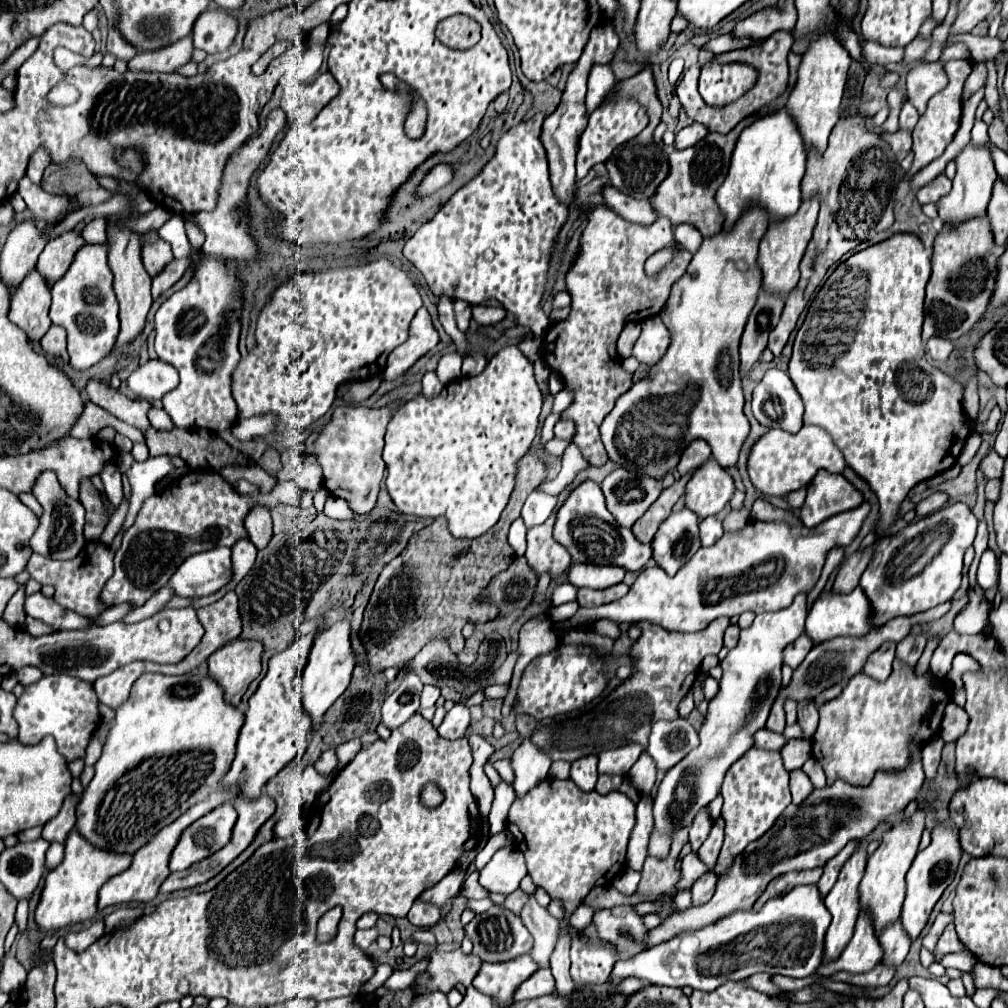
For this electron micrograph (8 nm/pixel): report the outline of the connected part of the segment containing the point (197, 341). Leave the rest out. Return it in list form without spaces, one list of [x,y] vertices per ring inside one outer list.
[[[178,215],[170,217],[158,231],[160,237],[172,245],[174,257],[188,257],[192,263],[198,263],[190,283],[168,297],[156,311],[156,353],[180,373],[178,387],[162,397],[162,407],[176,427],[224,431],[232,427],[238,417],[236,401],[232,397],[232,369],[240,363],[238,339],[244,309],[242,265],[220,261],[200,253],[200,249],[192,249],[184,231],[184,221]]]

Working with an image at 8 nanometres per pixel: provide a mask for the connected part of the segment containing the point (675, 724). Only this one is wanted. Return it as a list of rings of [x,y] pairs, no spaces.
[[[688,719],[656,721],[656,725],[652,725],[646,751],[652,755],[660,771],[668,771],[692,749],[696,749],[696,745],[700,745],[698,731],[690,725]]]

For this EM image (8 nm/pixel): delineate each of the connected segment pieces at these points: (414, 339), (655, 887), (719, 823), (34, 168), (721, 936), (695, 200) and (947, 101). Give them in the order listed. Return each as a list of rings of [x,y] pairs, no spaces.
[[[420,307],[410,323],[408,339],[388,355],[382,377],[386,381],[402,377],[422,355],[432,351],[438,343],[440,343],[440,337],[432,325],[432,319],[426,307]]]
[[[688,828],[679,830],[676,832],[674,841],[672,841],[672,849],[670,849],[668,859],[658,861],[654,857],[648,857],[644,861],[636,895],[652,897],[660,895],[660,893],[672,893],[676,889],[676,885],[682,877],[682,873],[678,869],[678,855],[688,842]]]
[[[718,817],[714,821],[714,827],[708,835],[708,839],[702,843],[702,847],[698,849],[698,855],[700,859],[706,863],[706,867],[712,871],[716,861],[718,861],[718,853],[720,853],[720,847],[722,847],[722,839],[724,839],[724,819]]]
[[[40,149],[40,153],[36,153],[36,157],[32,157],[32,161],[30,161],[30,165],[28,165],[28,177],[36,183],[36,185],[40,185],[42,183],[42,175],[44,175],[44,169],[50,165],[50,159],[48,159],[48,155],[46,155],[46,151],[42,151]]]
[[[800,885],[800,887],[794,887],[784,897],[770,899],[758,913],[754,911],[732,913],[730,917],[724,917],[704,929],[680,933],[678,937],[666,943],[650,947],[644,953],[636,953],[636,957],[630,957],[628,961],[616,961],[612,975],[616,979],[638,977],[638,979],[646,979],[648,983],[670,985],[670,987],[690,985],[700,991],[714,991],[718,985],[726,981],[742,981],[760,971],[768,975],[780,973],[788,977],[808,977],[818,969],[822,961],[824,933],[828,925],[830,925],[830,913],[826,911],[824,899],[820,897],[820,891],[816,889],[816,885]]]
[[[778,99],[778,101],[766,105],[764,109],[760,109],[760,113],[740,121],[728,135],[708,133],[704,137],[704,141],[700,141],[700,143],[696,143],[696,145],[692,145],[692,147],[688,147],[684,151],[672,151],[668,155],[668,163],[670,163],[668,177],[658,185],[656,193],[650,197],[652,209],[656,209],[658,215],[668,217],[672,221],[672,225],[680,225],[680,223],[694,225],[702,233],[702,237],[714,237],[716,233],[720,233],[724,217],[722,217],[722,213],[716,207],[714,193],[722,185],[722,181],[724,181],[724,177],[728,173],[730,157],[732,157],[736,139],[738,139],[738,135],[742,133],[744,127],[754,123],[758,117],[768,115],[768,113],[776,111],[776,109],[780,109],[782,103],[784,103],[784,99]]]
[[[968,59],[948,61],[948,69],[946,69],[948,85],[940,93],[936,93],[934,97],[930,97],[926,111],[914,129],[914,145],[912,145],[914,163],[912,163],[912,169],[908,171],[906,179],[910,179],[918,169],[928,165],[932,159],[940,157],[944,153],[944,149],[948,147],[948,143],[952,141],[954,133],[958,131],[960,115],[962,115],[962,85],[964,85],[966,77],[970,75],[970,71],[972,71],[972,63]]]

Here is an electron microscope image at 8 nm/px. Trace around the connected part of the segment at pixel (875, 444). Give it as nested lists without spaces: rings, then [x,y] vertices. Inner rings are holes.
[[[898,233],[892,235],[886,241],[874,243],[872,247],[866,247],[864,251],[858,251],[854,255],[850,255],[844,263],[840,263],[834,273],[826,279],[826,283],[822,285],[822,289],[818,291],[816,299],[812,301],[808,315],[796,335],[794,341],[794,353],[790,359],[790,367],[788,367],[788,375],[794,381],[802,401],[804,401],[804,425],[818,425],[822,429],[828,431],[828,435],[834,439],[836,447],[842,451],[846,463],[870,483],[870,489],[876,493],[878,503],[880,503],[880,511],[878,511],[878,519],[874,523],[874,531],[888,531],[896,521],[898,521],[898,509],[902,505],[902,501],[906,499],[908,491],[920,483],[926,481],[938,473],[942,473],[946,467],[954,465],[956,457],[950,453],[952,445],[960,439],[960,449],[964,445],[964,439],[968,437],[970,429],[964,423],[964,415],[962,415],[962,385],[958,381],[954,381],[934,369],[926,359],[924,359],[924,347],[920,341],[920,331],[922,331],[922,319],[924,319],[924,300],[926,283],[930,279],[930,257],[926,255],[926,249],[922,245],[922,241],[918,237],[912,237],[912,233]]]

